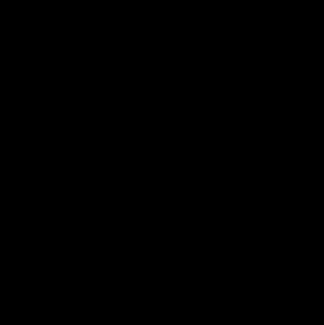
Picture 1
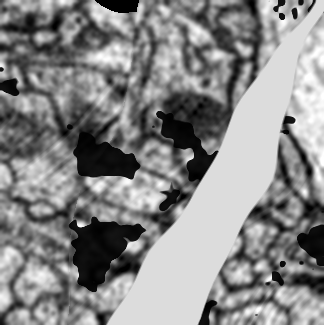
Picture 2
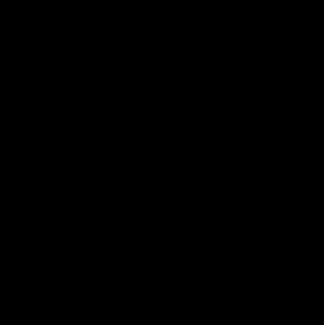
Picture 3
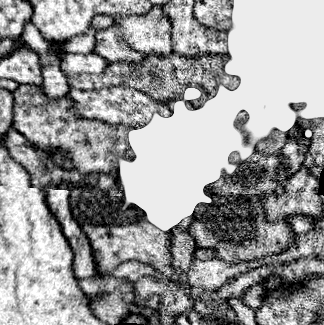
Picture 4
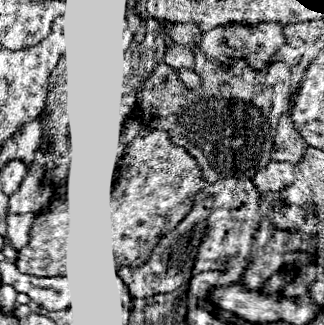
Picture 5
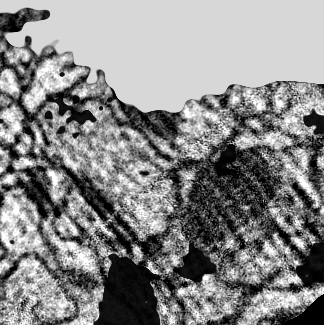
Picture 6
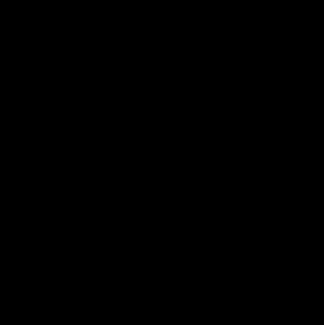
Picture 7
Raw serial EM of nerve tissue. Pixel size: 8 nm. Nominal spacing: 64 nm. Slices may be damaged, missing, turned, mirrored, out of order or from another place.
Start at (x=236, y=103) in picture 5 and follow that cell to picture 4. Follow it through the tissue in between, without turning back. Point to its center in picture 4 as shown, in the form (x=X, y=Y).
(x=229, y=219)

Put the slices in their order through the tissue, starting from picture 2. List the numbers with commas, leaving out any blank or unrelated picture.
2, 4, 6, 5

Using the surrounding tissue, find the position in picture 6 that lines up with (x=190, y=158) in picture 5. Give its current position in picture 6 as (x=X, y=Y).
(x=174, y=196)

